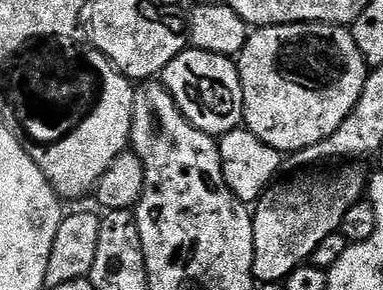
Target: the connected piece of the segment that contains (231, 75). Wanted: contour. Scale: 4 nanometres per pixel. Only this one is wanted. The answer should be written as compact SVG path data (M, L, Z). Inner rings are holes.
M189 46L164 67L162 83L186 119L207 136L219 138L244 124L242 82L235 59Z

